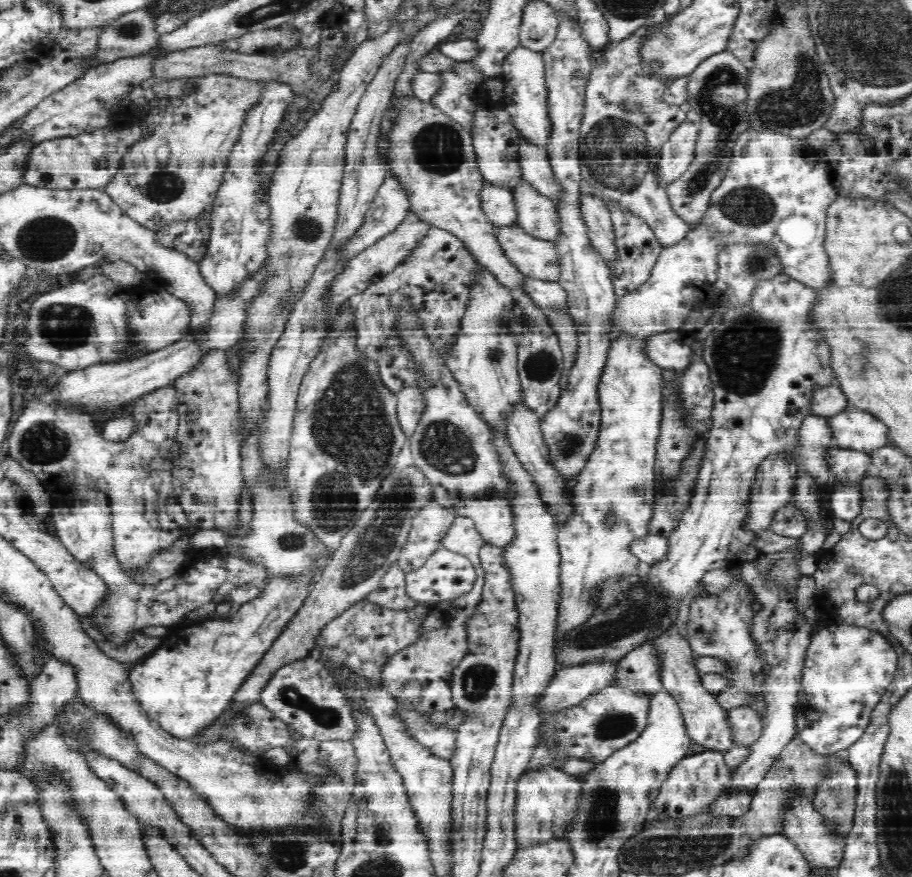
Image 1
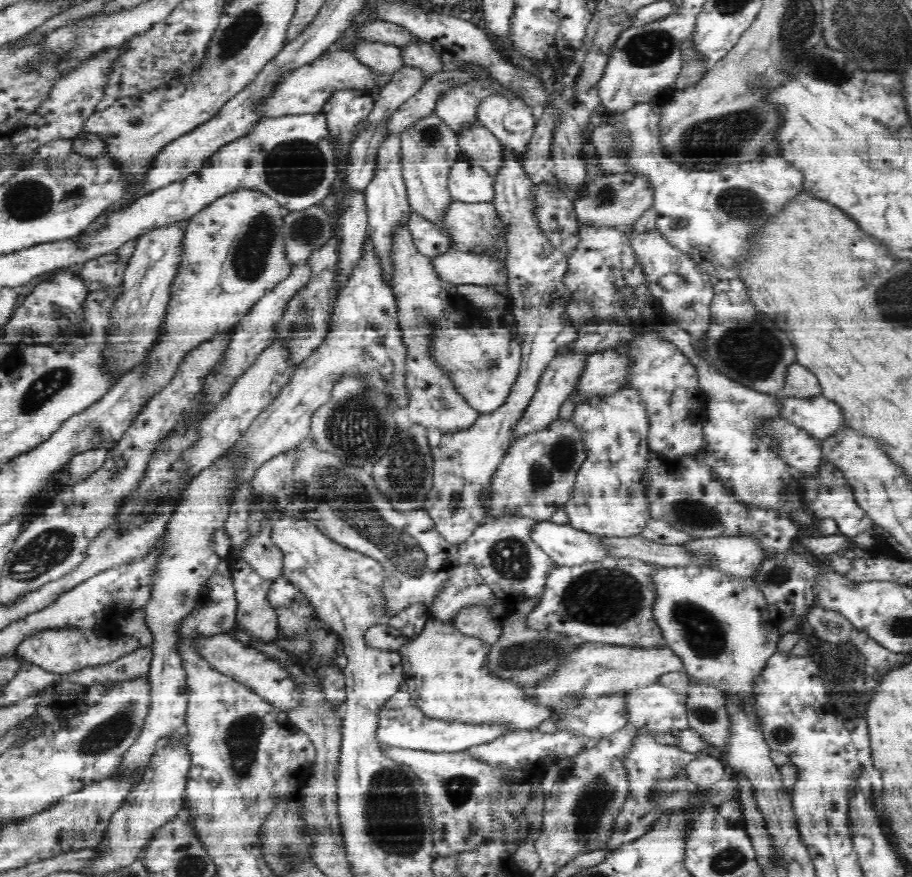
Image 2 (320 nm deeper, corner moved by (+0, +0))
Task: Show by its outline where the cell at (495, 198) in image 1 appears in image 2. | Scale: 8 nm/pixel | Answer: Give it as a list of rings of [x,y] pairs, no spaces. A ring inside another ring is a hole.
[[[461,157],[453,164],[448,182],[455,201],[476,204],[496,200],[495,178],[468,158]]]

